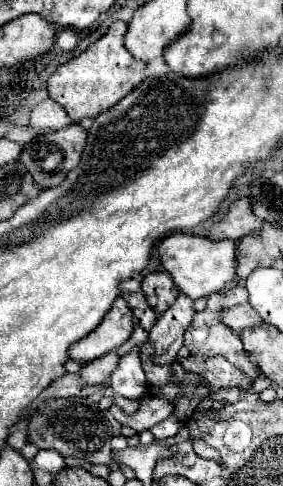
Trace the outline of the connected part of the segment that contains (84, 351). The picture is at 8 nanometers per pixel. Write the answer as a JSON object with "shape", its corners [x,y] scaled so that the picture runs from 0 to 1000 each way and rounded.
{"shape":[[[410,613],[360,663],[311,691],[247,712],[240,737],[276,745],[325,745],[438,708],[466,687],[466,675],[466,638],[452,638],[452,626],[431,613]]]}

